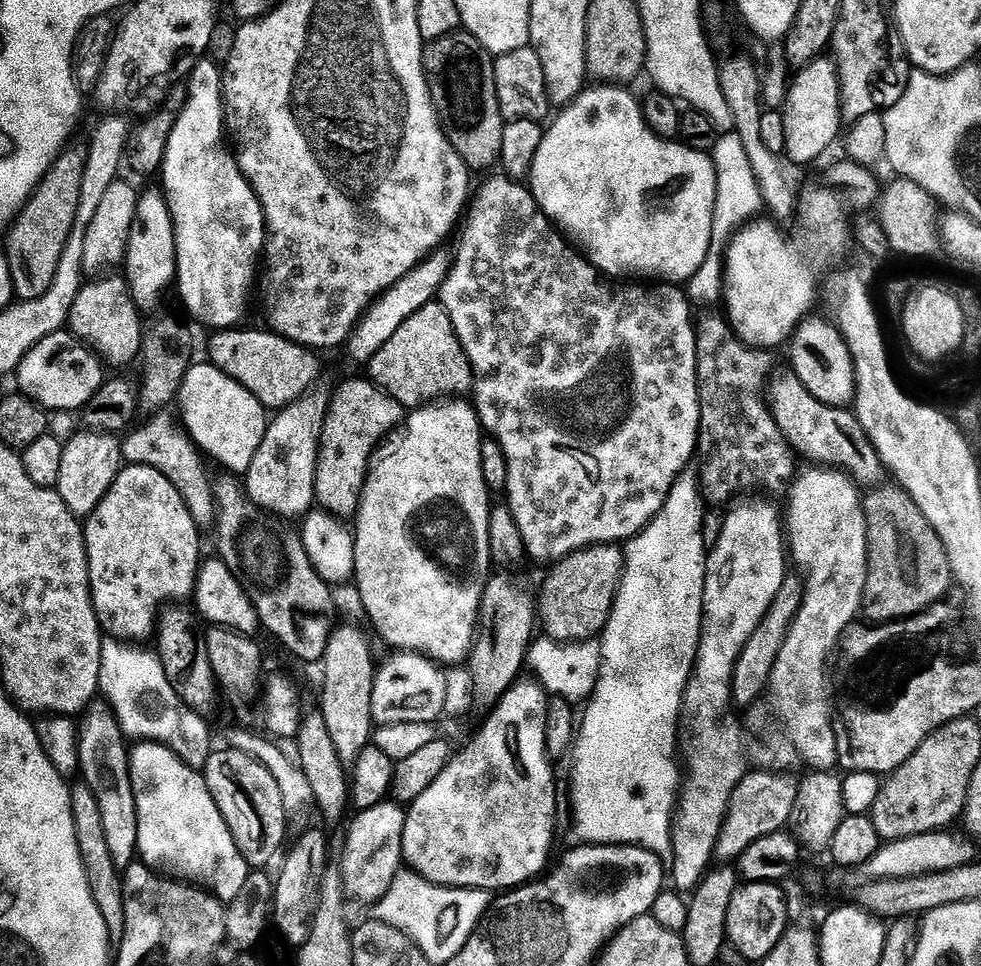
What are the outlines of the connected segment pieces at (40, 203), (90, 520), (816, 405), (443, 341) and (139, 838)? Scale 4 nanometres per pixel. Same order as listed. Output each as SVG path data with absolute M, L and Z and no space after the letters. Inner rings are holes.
M65 147L53 160L52 168L40 181L40 185L10 228L12 233L8 236L6 251L14 290L21 301L46 295L57 282L60 259L64 256L68 235L76 228L75 218L79 208L84 168L88 160L88 148L72 147Z
M135 462L129 464L129 468L128 465L121 467L119 474L116 475L116 480L112 483L112 488L104 495L102 502L93 510L91 516L87 517L86 523L83 525L84 548L88 551L88 583L92 585L92 605L96 608L96 617L101 629L109 637L121 642L136 642L140 640L138 639L139 636L146 635L148 627L150 629L153 627L154 617L161 605L164 604L162 603L163 600L168 600L171 596L191 597L196 587L196 573L199 572L202 563L202 555L200 556L200 536L202 536L202 532L201 529L196 527L194 518L190 514L182 494L160 471L151 468L149 464L137 464Z
M791 370L785 372L777 371L766 384L766 401L772 411L772 421L782 430L782 434L788 439L789 446L808 460L817 460L820 466L835 466L843 470L852 477L857 485L871 490L877 485L885 483L886 467L881 459L876 446L869 440L867 433L864 432L856 418L855 411L847 407L836 407L834 405L824 405L818 399L812 397L796 378Z
M439 302L428 303L405 321L397 333L368 361L367 375L376 387L383 388L405 410L415 410L451 393L448 391L452 388L452 364L444 360L444 355L448 348L455 349L457 344L444 305Z
M141 741L135 746L129 755L129 777L132 794L135 796L136 845L141 861L154 870L162 871L178 880L187 880L193 885L206 889L222 902L231 902L240 892L245 891L250 867L234 846L231 834L225 829L221 813L212 805L203 773L188 767L178 758L177 753L172 752L171 747L165 744L159 744L155 741ZM170 818L199 818L204 825L208 826L208 835L202 839L190 838L182 836L178 832L171 833L168 830L158 828L158 824Z

